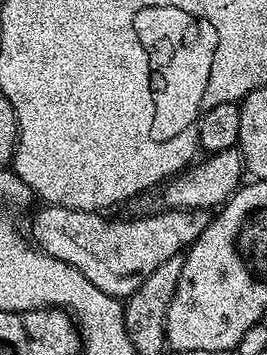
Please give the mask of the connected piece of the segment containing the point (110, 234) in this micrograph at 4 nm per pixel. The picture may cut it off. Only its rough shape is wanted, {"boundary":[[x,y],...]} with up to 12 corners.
{"boundary":[[60,208],[32,244],[100,292],[134,294],[210,219],[171,208],[128,220]]}

